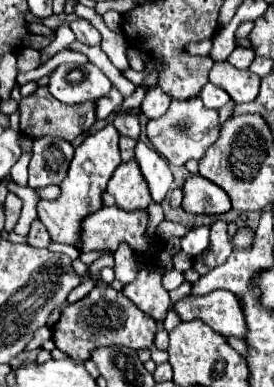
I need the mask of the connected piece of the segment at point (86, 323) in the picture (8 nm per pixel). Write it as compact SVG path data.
M96 285L84 299L72 303L62 311L60 321L54 325L54 341L56 347L68 353L74 361L84 363L90 359L90 351L102 345L126 345L130 349L150 349L154 345L156 323L144 311L138 311L130 299L126 299L120 291L110 285Z

